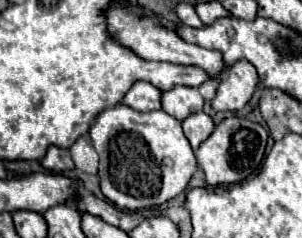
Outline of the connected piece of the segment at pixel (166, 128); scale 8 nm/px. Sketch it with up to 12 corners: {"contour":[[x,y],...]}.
{"contour":[[118,103],[96,117],[100,189],[164,205],[198,169],[180,121]]}

